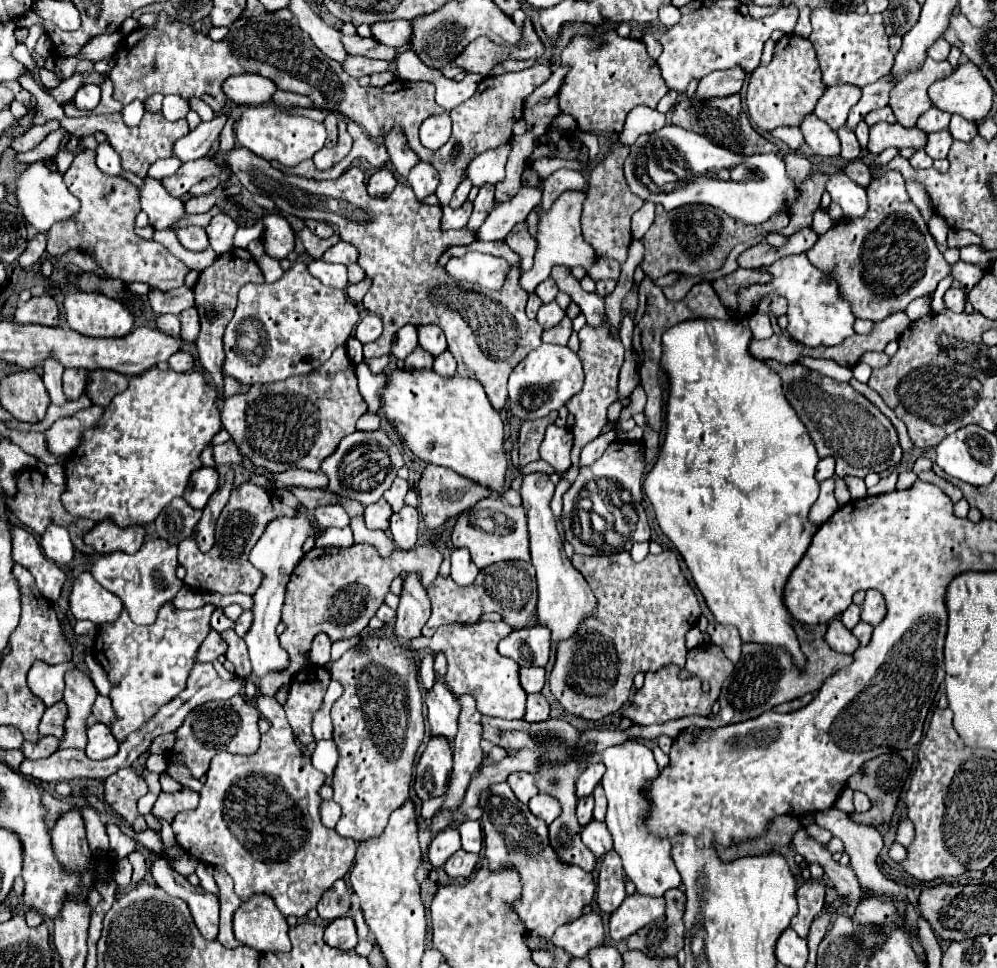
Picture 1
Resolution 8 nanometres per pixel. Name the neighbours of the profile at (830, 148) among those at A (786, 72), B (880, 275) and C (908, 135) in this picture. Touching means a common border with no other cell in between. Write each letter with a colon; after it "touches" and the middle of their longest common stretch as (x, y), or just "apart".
A: touches (805, 118)
B: apart
C: apart

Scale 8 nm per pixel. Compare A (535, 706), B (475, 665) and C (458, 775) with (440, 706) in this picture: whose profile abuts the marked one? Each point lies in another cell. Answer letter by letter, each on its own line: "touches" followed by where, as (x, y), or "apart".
A: apart
B: touches (450, 689)
C: touches (457, 718)

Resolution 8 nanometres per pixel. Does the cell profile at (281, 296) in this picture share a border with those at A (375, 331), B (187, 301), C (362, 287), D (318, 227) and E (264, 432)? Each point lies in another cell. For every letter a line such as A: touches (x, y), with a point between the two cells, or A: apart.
A: touches (357, 324)
B: apart
C: touches (350, 299)
D: apart
E: touches (296, 375)

